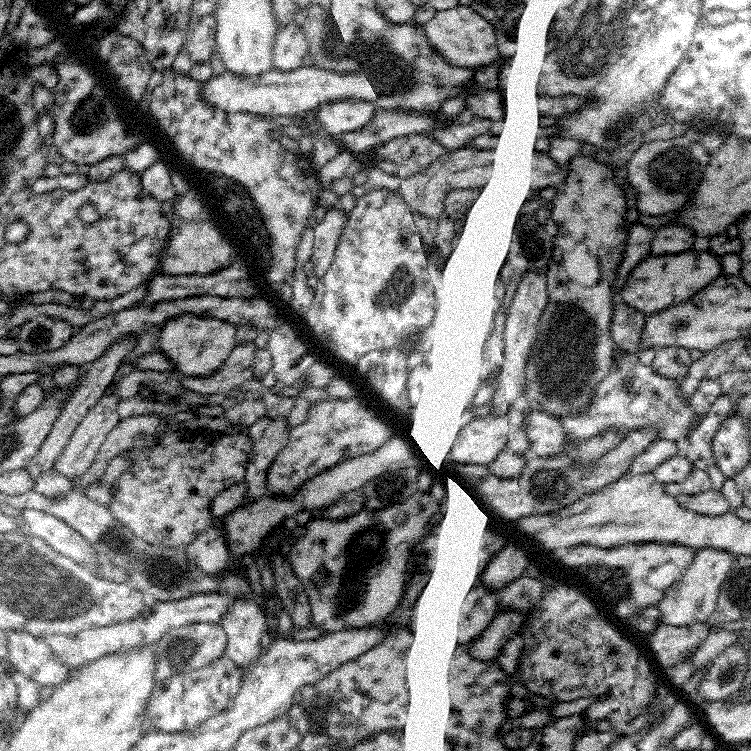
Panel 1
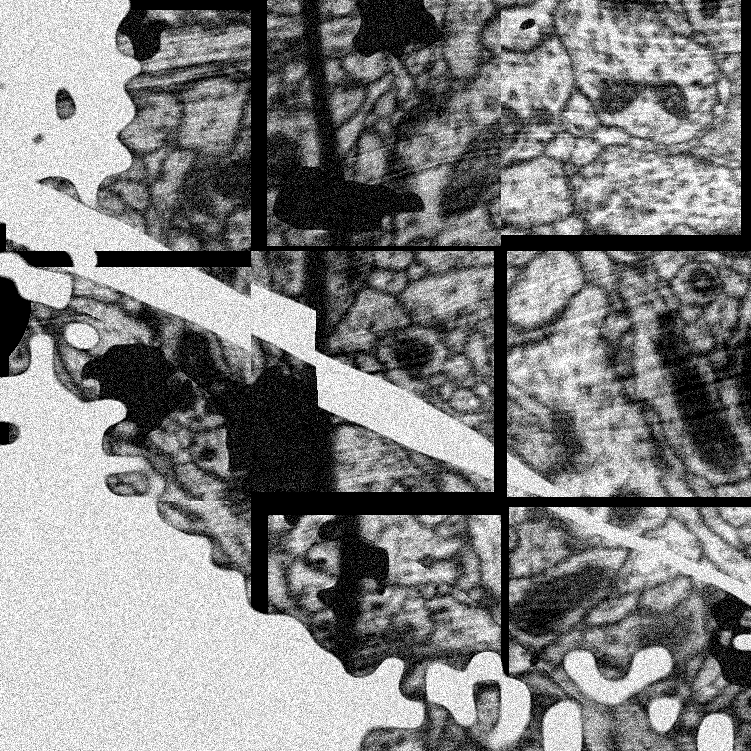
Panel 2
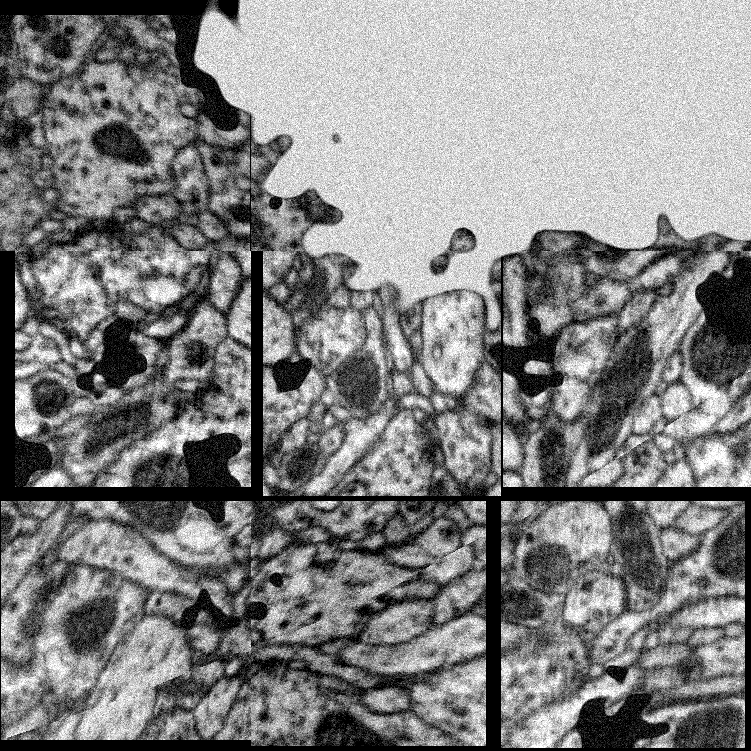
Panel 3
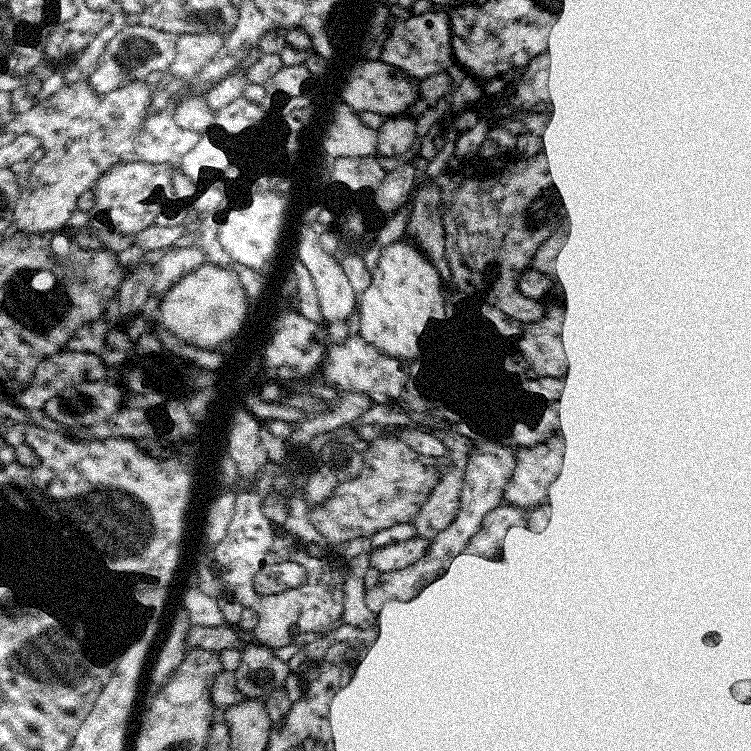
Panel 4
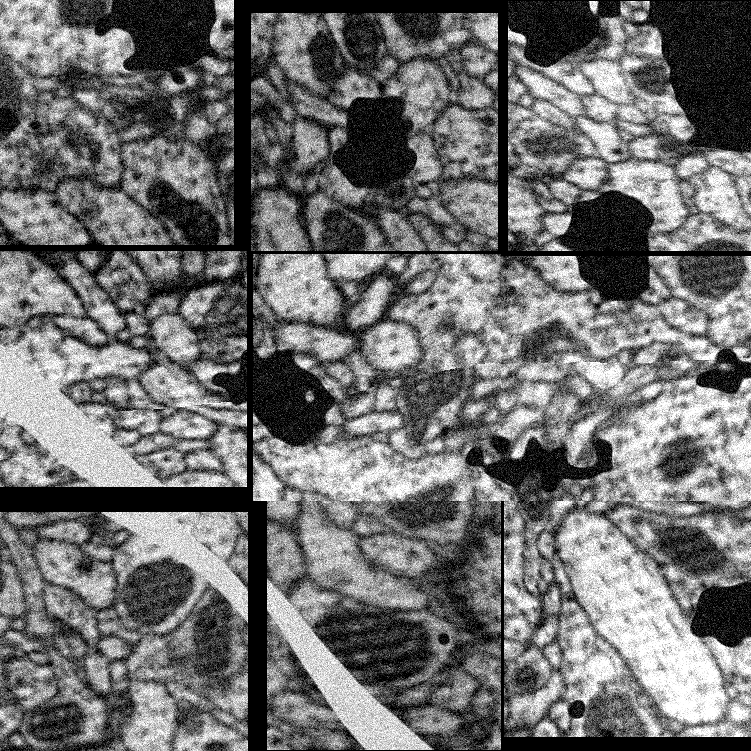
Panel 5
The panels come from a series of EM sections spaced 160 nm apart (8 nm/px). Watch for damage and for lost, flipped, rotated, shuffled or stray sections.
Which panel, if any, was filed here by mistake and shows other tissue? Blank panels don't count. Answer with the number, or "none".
none

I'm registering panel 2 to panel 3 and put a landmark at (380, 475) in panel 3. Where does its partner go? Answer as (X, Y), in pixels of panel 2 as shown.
(381, 472)

